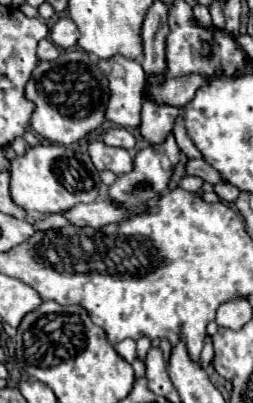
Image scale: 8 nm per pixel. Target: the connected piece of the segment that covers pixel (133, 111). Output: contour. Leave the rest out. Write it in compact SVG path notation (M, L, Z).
M115 55L97 65L107 75L111 89L107 119L119 127L139 127L141 105L147 91L147 75L141 63Z

